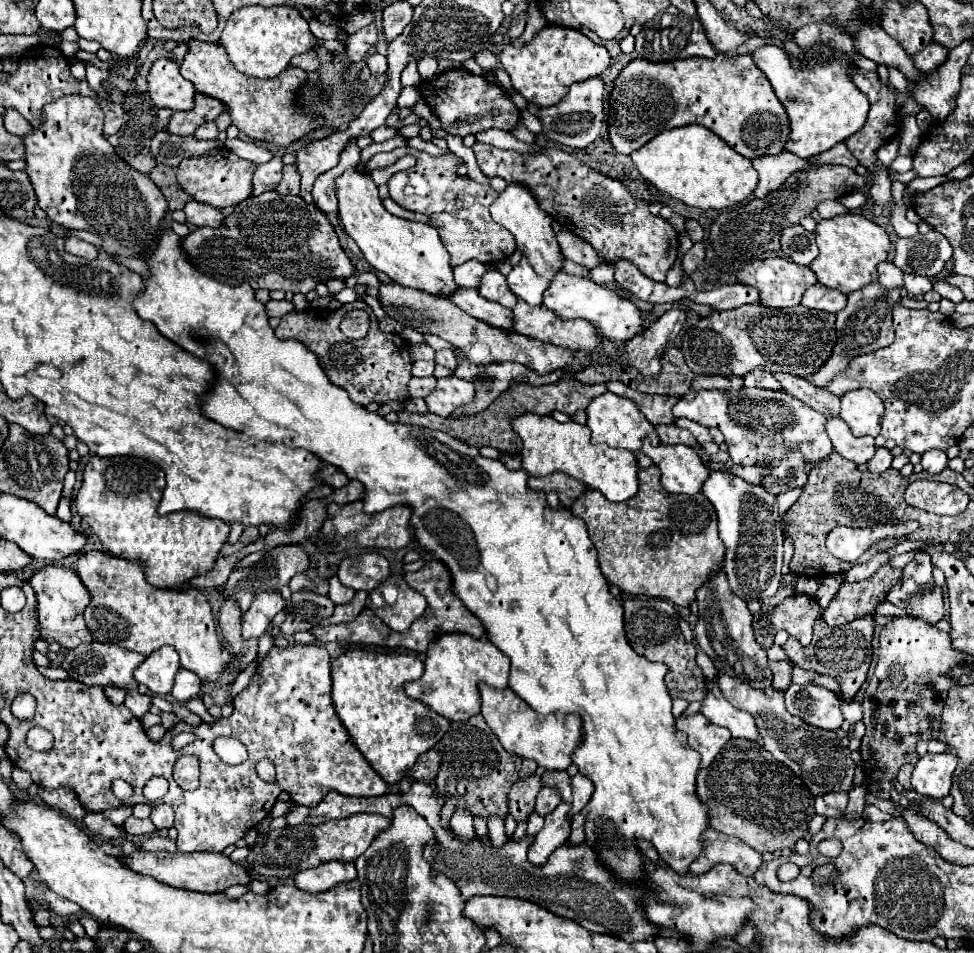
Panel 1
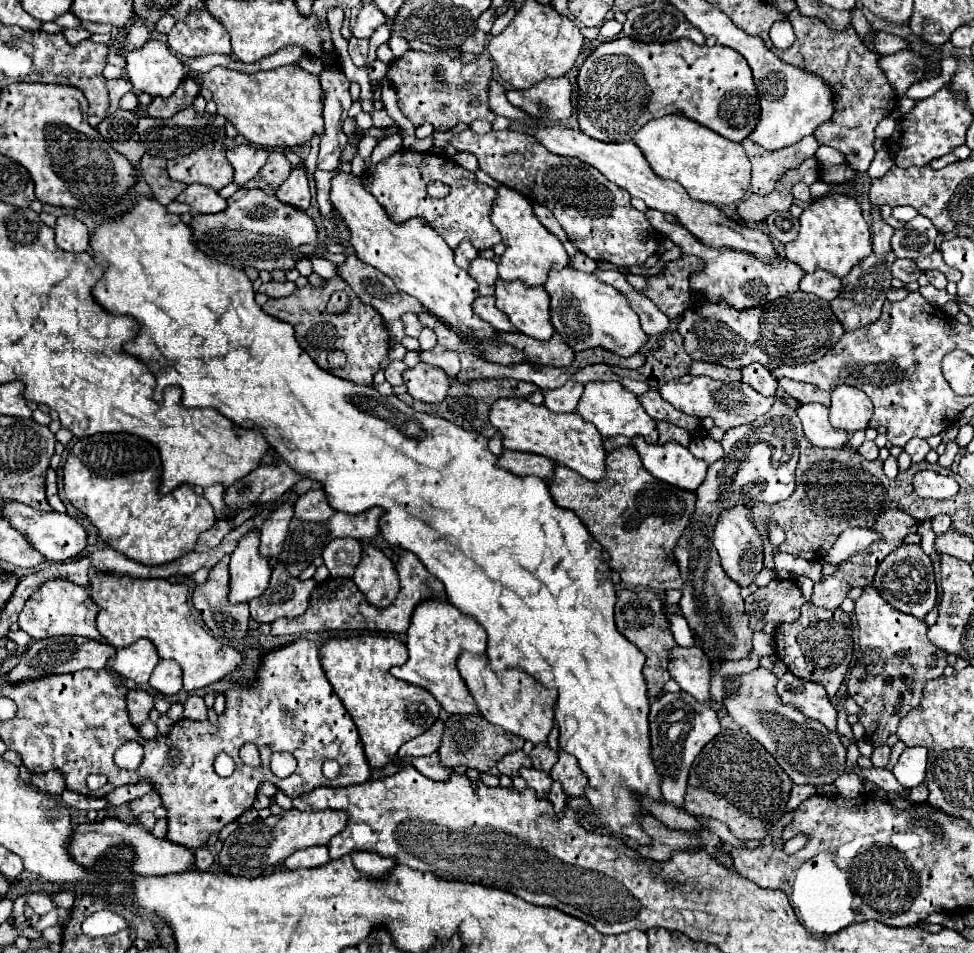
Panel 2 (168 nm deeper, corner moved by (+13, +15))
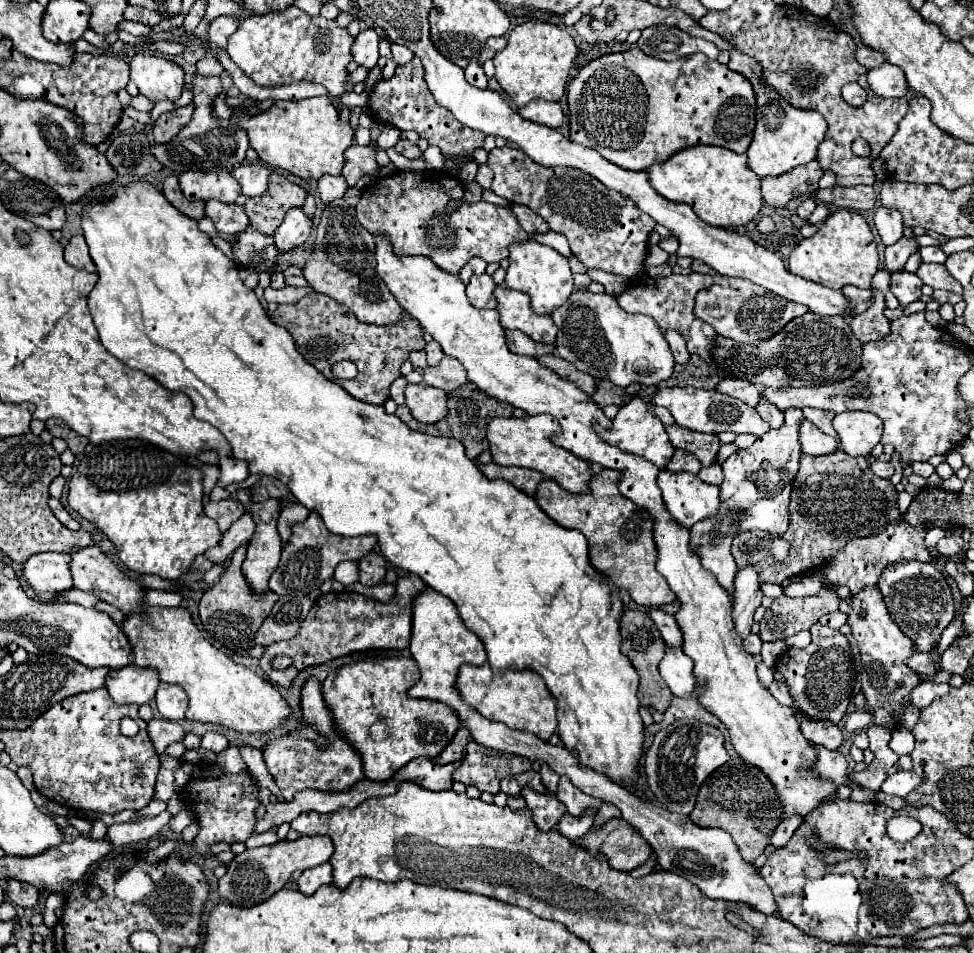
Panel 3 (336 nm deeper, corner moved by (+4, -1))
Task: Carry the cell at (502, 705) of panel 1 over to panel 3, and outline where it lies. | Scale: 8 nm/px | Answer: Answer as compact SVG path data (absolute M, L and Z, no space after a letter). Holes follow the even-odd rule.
M462 664L454 688L470 708L480 712L488 720L494 718L498 722L504 722L508 728L528 730L540 740L548 740L556 730L556 700L548 692L544 680L532 670L516 670L506 672L504 676L496 676L488 664Z

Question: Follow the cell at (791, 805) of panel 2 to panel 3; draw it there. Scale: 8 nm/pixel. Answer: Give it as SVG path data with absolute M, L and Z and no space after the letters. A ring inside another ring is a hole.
M792 816L792 818L788 818L788 820L782 820L782 822L774 828L774 832L772 832L772 836L770 836L770 844L772 844L774 848L784 846L784 844L792 838L792 834L796 832L796 828L798 828L800 824L802 824L800 816Z

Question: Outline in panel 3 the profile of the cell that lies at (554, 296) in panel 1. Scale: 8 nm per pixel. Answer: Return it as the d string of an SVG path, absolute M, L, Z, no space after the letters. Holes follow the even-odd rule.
M576 290L566 304L556 308L552 320L558 326L558 356L598 380L606 378L614 386L626 388L632 382L658 386L672 376L676 362L654 318L648 314L628 314L614 296Z

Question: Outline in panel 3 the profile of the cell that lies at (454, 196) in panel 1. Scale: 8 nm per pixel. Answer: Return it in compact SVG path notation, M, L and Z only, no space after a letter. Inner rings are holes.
M396 172L388 178L376 178L362 192L356 212L358 222L370 234L380 234L390 240L396 256L428 256L440 270L454 276L460 274L470 258L478 256L486 262L500 262L508 258L510 244L530 238L508 208L484 200L464 204L462 196L461 181L444 172ZM452 200L458 200L460 206L446 212Z

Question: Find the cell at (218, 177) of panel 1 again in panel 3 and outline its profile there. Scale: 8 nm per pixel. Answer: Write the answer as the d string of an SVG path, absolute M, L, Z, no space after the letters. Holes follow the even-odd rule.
M226 170L212 172L182 172L180 188L188 200L216 198L220 202L234 202L240 196L240 184Z

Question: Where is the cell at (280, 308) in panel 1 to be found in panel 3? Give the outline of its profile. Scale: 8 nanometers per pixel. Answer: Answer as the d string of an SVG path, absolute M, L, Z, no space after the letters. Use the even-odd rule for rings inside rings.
M284 286L280 290L274 288L266 288L264 290L264 298L266 302L276 302L276 304L296 304L296 300L304 298L306 294L310 294L312 288L294 288L294 286Z

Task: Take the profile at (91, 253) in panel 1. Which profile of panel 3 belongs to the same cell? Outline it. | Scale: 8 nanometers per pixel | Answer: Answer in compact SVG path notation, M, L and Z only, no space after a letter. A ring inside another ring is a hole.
M74 236L68 242L68 246L64 248L64 260L74 268L82 268L86 272L96 272L96 266L88 254L88 244L86 244L84 236Z

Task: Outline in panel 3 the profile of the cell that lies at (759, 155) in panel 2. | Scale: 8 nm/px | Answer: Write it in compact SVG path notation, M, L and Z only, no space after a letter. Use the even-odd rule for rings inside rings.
M816 160L794 168L792 172L776 178L762 180L762 196L766 204L774 208L784 208L790 200L802 196L808 198L818 190L818 180L822 178L822 168Z

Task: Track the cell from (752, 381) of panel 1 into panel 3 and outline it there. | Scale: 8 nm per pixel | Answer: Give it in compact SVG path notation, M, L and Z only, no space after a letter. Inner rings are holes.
M760 400L760 404L756 406L756 410L770 424L770 428L780 428L784 424L784 414L780 414L780 410L772 408L772 404L764 404L764 400Z

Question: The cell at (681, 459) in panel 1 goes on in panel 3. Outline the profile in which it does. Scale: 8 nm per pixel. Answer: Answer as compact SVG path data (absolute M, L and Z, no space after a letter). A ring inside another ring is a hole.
M662 470L658 476L658 486L664 494L664 504L668 512L686 528L718 512L718 486L706 484L698 476L688 476L688 472L674 474Z

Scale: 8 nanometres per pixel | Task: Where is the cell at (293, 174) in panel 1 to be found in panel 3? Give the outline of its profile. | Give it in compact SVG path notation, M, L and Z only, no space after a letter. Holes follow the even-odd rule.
M272 172L268 178L268 190L262 196L248 198L244 210L250 218L252 228L272 236L282 224L290 208L302 208L306 202L306 192L292 184L286 176Z

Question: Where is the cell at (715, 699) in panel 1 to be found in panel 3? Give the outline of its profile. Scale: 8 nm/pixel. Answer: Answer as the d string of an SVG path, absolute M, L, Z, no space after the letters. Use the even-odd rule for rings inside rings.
M666 646L664 658L658 664L662 680L668 684L674 696L686 698L696 696L696 678L692 676L692 658L688 658L682 648Z

